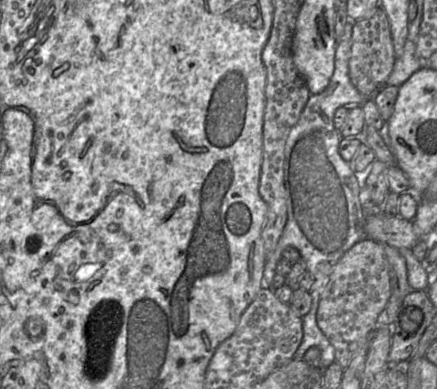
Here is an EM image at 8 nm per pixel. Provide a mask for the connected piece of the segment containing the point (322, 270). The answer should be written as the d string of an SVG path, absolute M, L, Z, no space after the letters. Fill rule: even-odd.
M348 20L335 51L334 72L328 86L319 94L311 94L297 123L292 127L286 144L284 160L284 184L286 189L287 221L275 250L266 257L263 286L270 287L276 274L276 264L286 246L298 250L311 274L313 283L309 290L312 305L302 317L303 335L294 359L302 359L311 347L320 350L320 367L323 371L335 361L334 348L319 329L316 313L321 291L339 259L356 243L365 239L364 215L359 200L360 188L364 188L364 176L353 170L351 164L339 154L342 139L333 122L335 111L342 106L361 106L365 99L349 78L352 32L354 21Z

